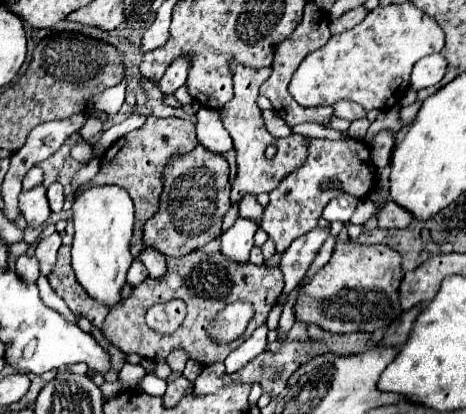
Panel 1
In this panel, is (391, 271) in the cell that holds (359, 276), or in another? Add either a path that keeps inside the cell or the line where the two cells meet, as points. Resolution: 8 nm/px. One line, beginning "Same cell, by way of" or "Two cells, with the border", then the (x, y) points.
Same cell, by way of (376, 281)

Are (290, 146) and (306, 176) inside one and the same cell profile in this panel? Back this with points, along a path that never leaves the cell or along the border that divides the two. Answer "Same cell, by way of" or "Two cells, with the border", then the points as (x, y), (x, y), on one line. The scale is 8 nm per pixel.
Two cells, with the border (269, 193), (275, 190), (284, 181), (286, 176), (296, 172), (297, 169), (300, 169), (305, 164), (305, 159), (308, 158), (309, 154), (308, 139)

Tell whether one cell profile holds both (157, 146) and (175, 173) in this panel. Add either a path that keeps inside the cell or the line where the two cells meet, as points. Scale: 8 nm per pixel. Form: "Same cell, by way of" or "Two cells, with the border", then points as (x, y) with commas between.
Two cells, with the border (148, 221), (155, 217), (160, 207), (161, 195), (164, 189), (163, 173), (165, 167), (171, 162), (172, 158), (189, 154), (199, 145)

